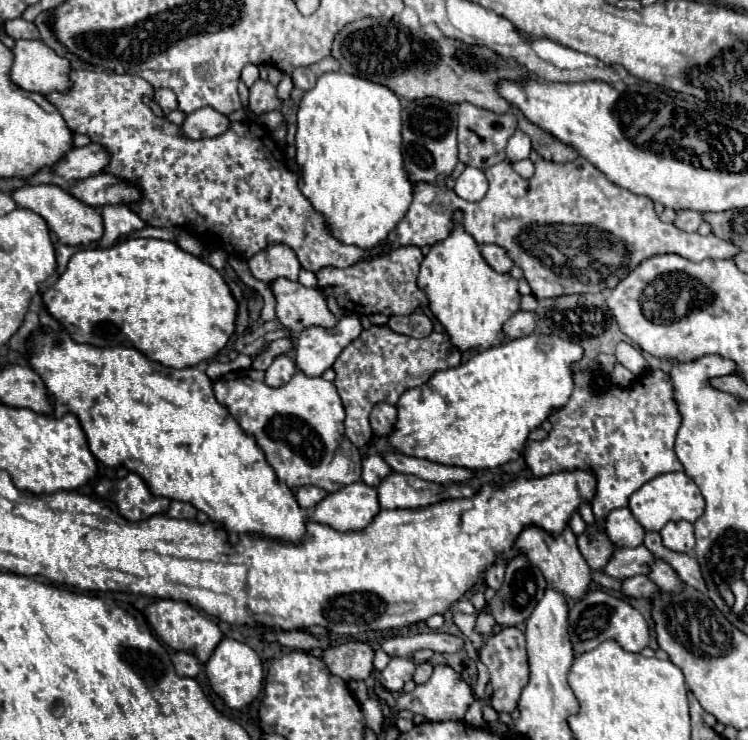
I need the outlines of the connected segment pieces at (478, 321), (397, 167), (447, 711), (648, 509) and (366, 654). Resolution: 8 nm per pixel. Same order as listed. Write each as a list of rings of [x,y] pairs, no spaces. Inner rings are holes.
[[[454,214],[456,226],[452,234],[444,242],[438,242],[436,246],[430,248],[428,256],[420,266],[418,286],[426,294],[432,314],[444,326],[446,336],[450,338],[450,344],[456,346],[460,352],[478,352],[478,350],[486,350],[502,344],[504,340],[502,324],[520,310],[520,292],[518,292],[518,282],[510,274],[498,274],[484,262],[480,254],[480,246],[474,242],[470,234],[464,232],[464,228],[460,226],[460,220],[462,220],[462,214]]]
[[[326,72],[314,88],[306,90],[297,112],[296,162],[302,170],[302,194],[324,214],[324,220],[340,242],[372,248],[404,218],[412,202],[412,184],[402,162],[402,106],[400,98],[382,84],[344,72]]]
[[[440,664],[434,668],[430,680],[426,684],[416,686],[410,694],[400,694],[396,700],[396,711],[410,710],[414,714],[424,716],[426,720],[432,722],[444,722],[444,720],[464,720],[466,710],[470,708],[470,704],[474,702],[474,694],[472,688],[462,680],[460,674],[456,674],[450,666]]]
[[[670,472],[670,474],[660,474],[658,478],[646,482],[640,490],[636,490],[630,496],[628,506],[636,516],[636,520],[644,526],[644,530],[658,532],[670,520],[696,522],[704,512],[704,498],[692,478],[688,478],[684,472]]]
[[[346,642],[346,644],[340,644],[338,648],[324,650],[324,662],[326,662],[328,670],[334,676],[340,676],[342,680],[366,680],[374,672],[374,666],[372,666],[374,650],[366,642]]]

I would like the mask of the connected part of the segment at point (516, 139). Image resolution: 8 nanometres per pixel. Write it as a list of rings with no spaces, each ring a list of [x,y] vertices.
[[[516,130],[514,136],[508,140],[508,146],[506,146],[506,154],[508,154],[508,160],[510,162],[520,162],[520,160],[526,160],[532,152],[532,144],[530,144],[530,136],[524,134],[522,130]]]

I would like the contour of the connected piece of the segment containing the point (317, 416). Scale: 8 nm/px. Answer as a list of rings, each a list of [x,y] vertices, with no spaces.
[[[248,368],[218,378],[214,392],[216,400],[228,408],[238,424],[242,420],[244,434],[258,442],[276,476],[288,488],[318,486],[336,492],[360,480],[362,454],[344,436],[344,408],[332,382],[296,372],[286,386],[272,388],[264,382],[262,370]]]

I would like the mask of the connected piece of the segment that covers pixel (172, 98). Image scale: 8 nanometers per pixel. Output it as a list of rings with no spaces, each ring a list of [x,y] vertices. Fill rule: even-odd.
[[[158,88],[158,90],[156,90],[156,94],[154,94],[154,100],[160,104],[160,108],[162,108],[166,114],[178,108],[176,94],[174,94],[170,88]]]

